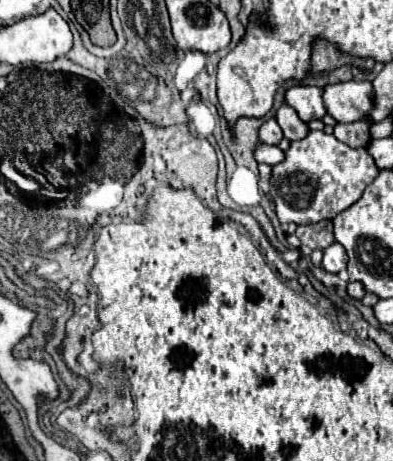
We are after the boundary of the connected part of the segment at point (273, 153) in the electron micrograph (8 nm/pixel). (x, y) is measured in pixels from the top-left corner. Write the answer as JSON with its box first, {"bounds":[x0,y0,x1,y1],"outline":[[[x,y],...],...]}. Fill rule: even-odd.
{"bounds":[255,144,285,166],"outline":[[[267,144],[257,146],[257,154],[255,154],[255,158],[257,158],[259,162],[271,164],[271,166],[283,162],[283,160],[285,160],[283,156],[285,156],[285,152],[283,152],[281,148],[277,148],[277,146],[267,146]]]}

